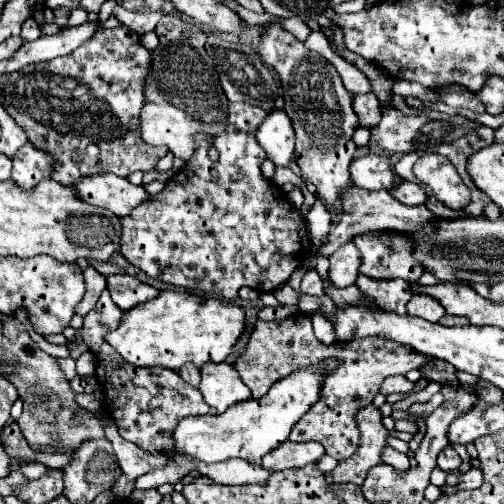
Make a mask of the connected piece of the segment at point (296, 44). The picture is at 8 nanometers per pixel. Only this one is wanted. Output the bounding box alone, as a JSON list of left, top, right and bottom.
[258,21,358,203]

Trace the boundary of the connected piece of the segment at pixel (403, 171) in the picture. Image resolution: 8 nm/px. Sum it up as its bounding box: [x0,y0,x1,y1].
[394,155,418,183]

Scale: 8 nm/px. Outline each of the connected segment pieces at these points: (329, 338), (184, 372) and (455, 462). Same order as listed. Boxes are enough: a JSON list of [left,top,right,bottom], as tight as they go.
[[312,311,334,345],[178,365,200,387],[438,447,462,471]]

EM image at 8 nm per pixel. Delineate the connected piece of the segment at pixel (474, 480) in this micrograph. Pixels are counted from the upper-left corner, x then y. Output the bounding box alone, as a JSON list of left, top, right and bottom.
[458,467,482,489]

